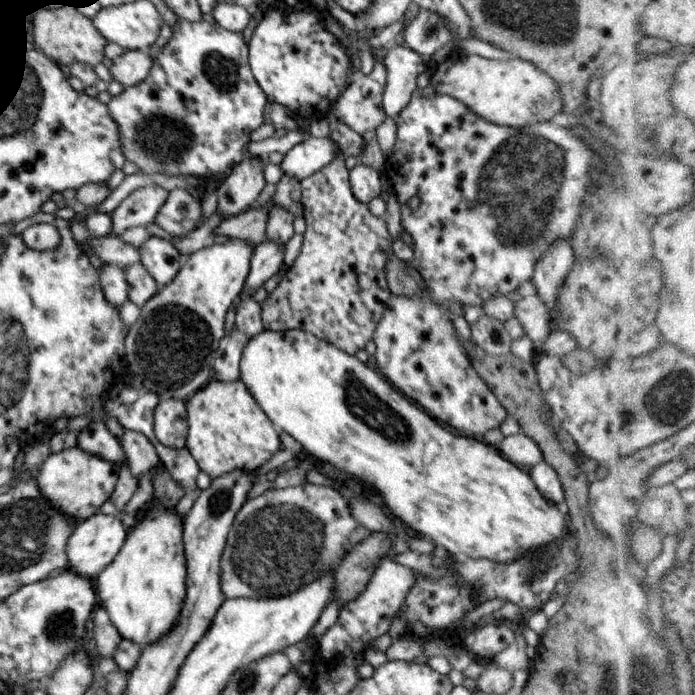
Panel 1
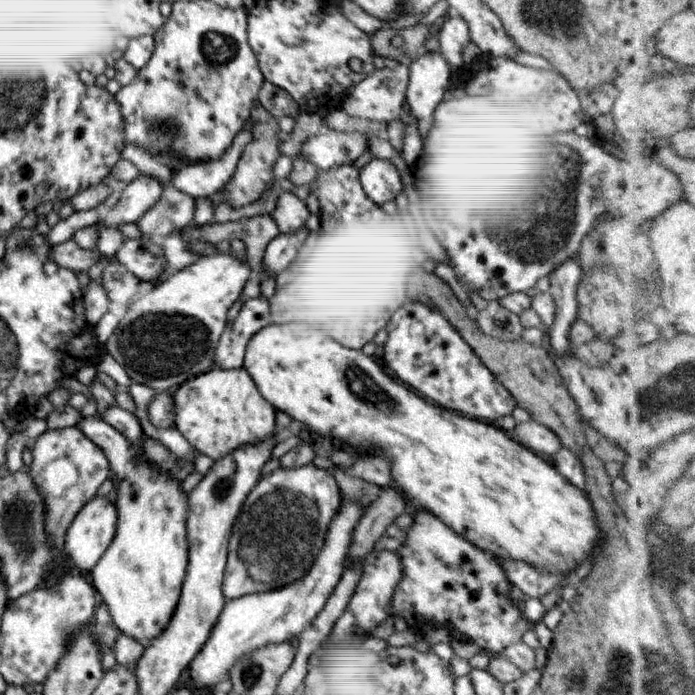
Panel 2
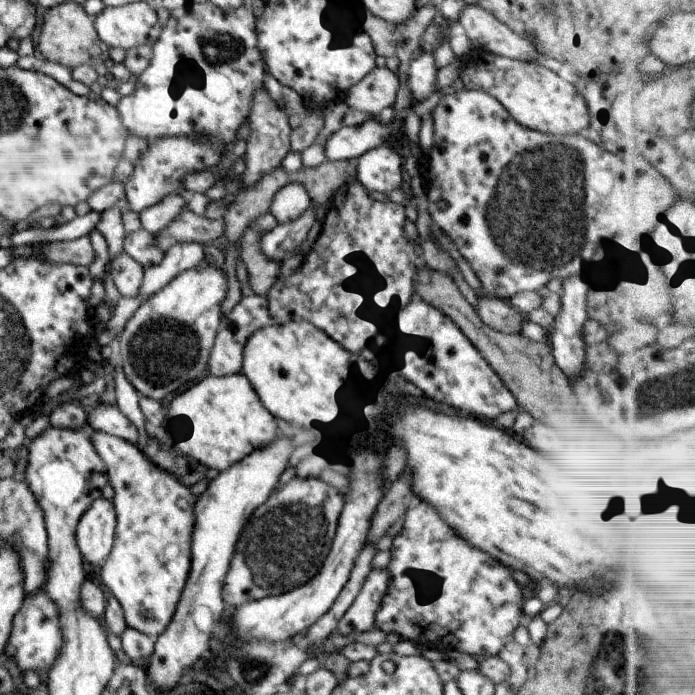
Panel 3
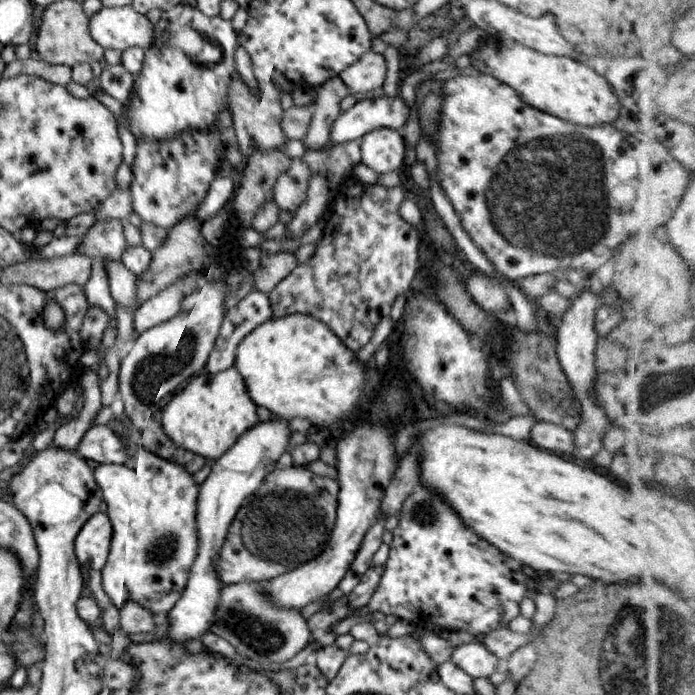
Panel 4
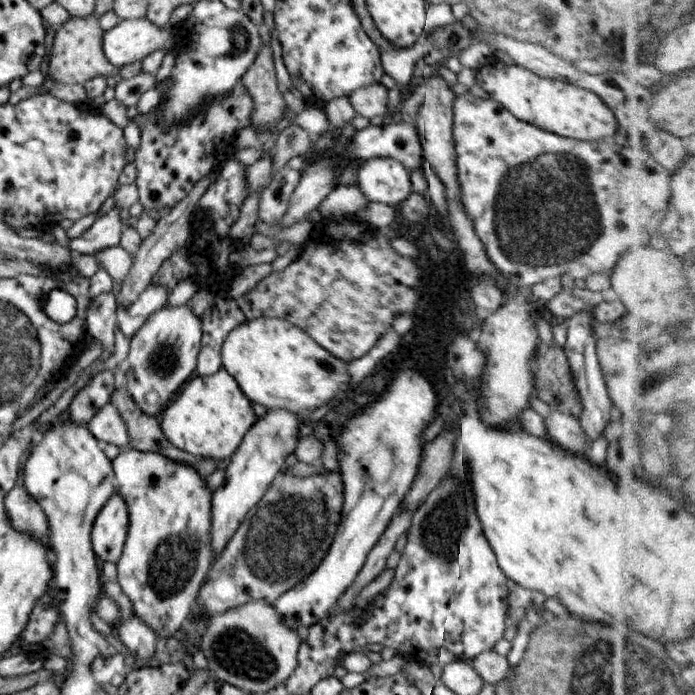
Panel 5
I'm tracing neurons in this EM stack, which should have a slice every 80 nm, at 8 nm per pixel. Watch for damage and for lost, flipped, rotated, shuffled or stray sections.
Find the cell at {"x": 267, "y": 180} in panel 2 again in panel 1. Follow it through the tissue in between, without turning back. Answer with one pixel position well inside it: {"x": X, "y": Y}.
{"x": 239, "y": 192}

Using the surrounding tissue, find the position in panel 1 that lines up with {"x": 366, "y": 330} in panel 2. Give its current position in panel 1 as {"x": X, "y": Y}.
{"x": 360, "y": 335}

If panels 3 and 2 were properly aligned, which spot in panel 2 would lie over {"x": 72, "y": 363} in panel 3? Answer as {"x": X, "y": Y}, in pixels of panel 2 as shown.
{"x": 67, "y": 362}

